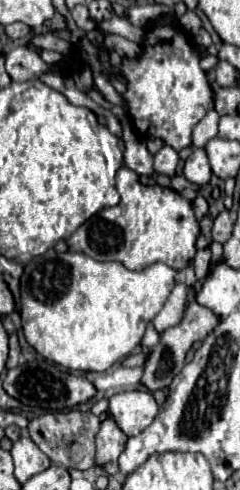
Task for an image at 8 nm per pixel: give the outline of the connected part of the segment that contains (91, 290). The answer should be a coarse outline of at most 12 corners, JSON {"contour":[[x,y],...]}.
{"contour":[[55,250],[25,264],[23,334],[105,372],[141,342],[177,270]]}

